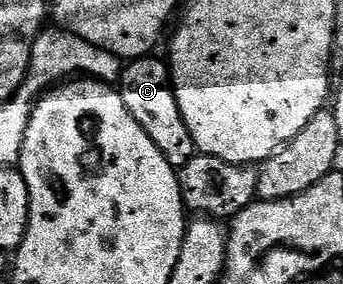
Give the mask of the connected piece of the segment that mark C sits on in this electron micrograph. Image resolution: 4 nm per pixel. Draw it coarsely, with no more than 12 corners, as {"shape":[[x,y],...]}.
{"shape":[[158,57],[121,68],[123,105],[175,169],[198,154]]}

